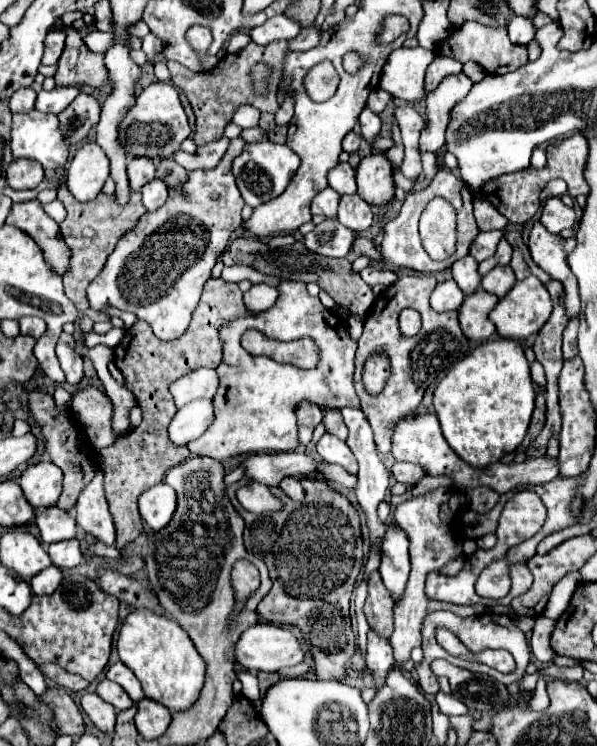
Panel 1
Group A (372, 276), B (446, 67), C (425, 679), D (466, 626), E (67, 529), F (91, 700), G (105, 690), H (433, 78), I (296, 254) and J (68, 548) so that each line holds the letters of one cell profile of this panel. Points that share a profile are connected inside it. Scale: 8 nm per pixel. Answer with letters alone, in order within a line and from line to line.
A
B H
C D
E
F
G
I
J

